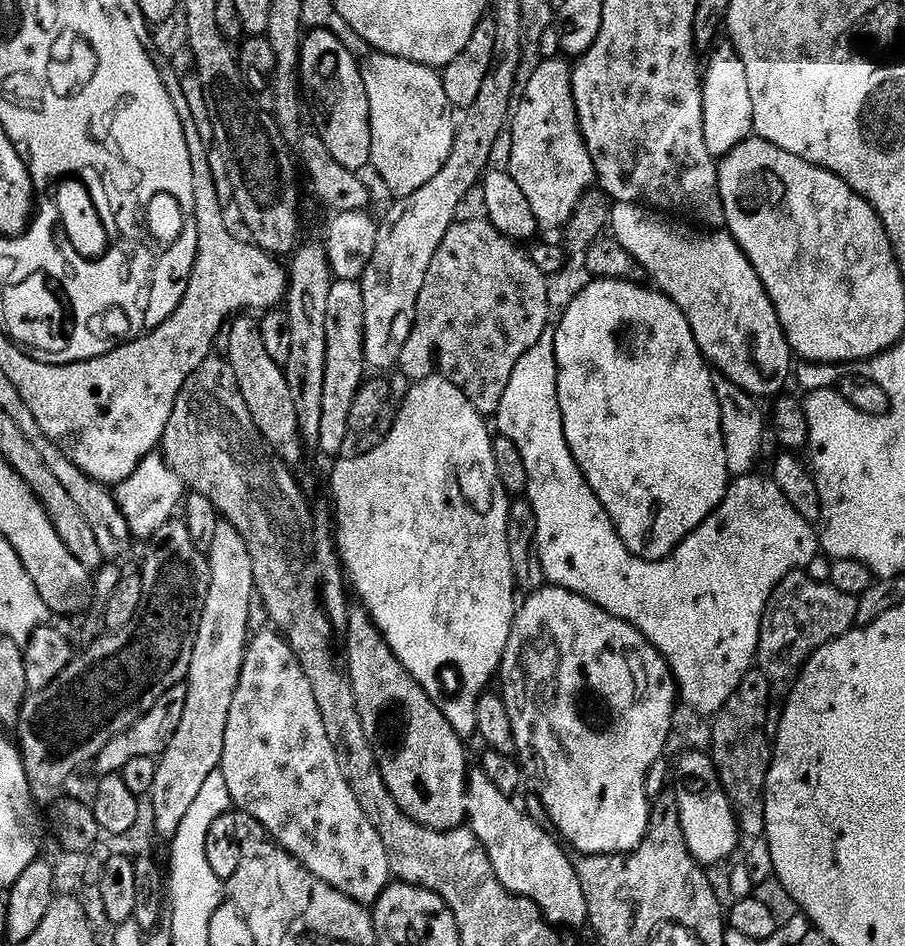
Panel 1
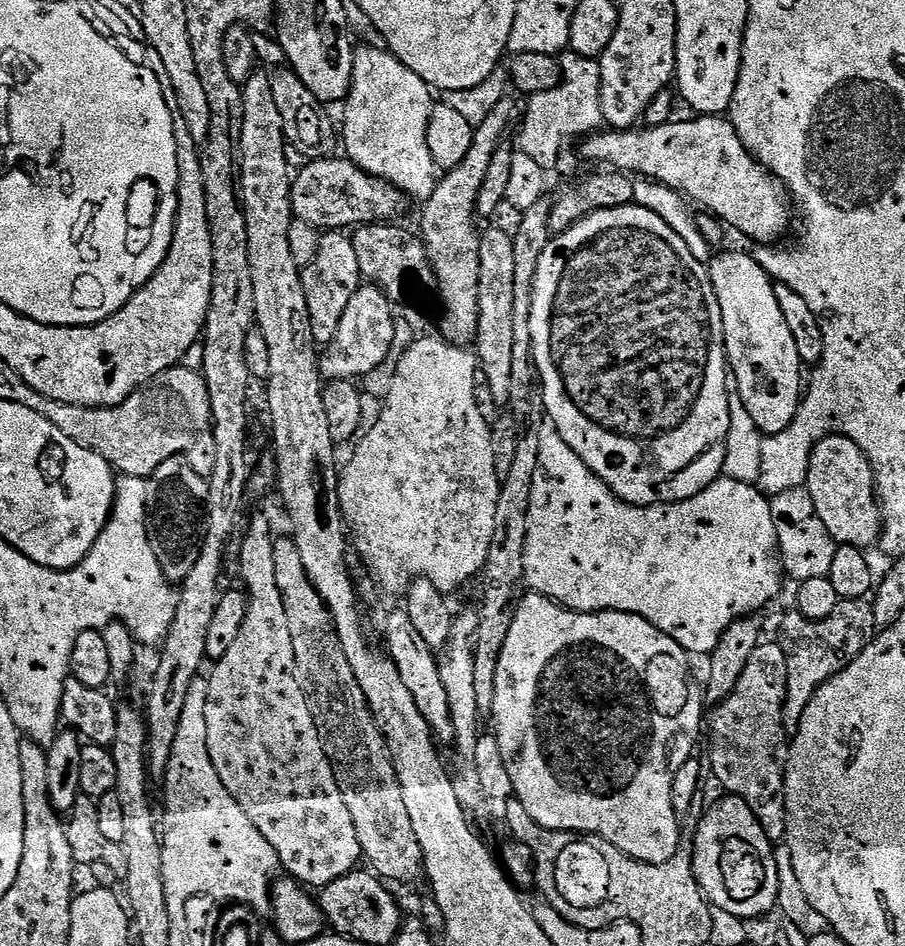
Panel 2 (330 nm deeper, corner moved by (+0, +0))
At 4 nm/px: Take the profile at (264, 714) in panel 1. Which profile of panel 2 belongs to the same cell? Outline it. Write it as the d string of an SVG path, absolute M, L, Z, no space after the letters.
M264 516L254 517L248 533L244 536L244 541L240 544L240 572L244 575L245 585L243 584L243 587L246 589L247 612L238 638L234 638L234 644L230 646L230 650L226 651L225 656L215 661L213 668L216 669L213 670L212 677L208 680L208 697L204 700L204 710L202 710L202 716L206 720L206 732L202 742L208 748L214 770L218 770L218 778L222 778L222 786L226 786L226 790L230 790L230 794L238 802L238 806L242 806L242 810L246 810L250 822L254 822L254 826L258 826L262 838L266 838L266 842L270 842L272 849L277 852L280 859L279 867L284 872L288 871L285 873L301 885L313 884L316 890L323 890L327 884L332 884L338 878L347 876L349 872L353 871L359 865L356 863L361 863L362 853L358 842L358 830L354 830L354 818L350 818L350 810L346 810L342 790L334 778L334 770L331 769L324 744L320 740L320 729L316 727L308 698L295 680L294 638L290 638L290 622L286 622L286 606L282 602L282 594L278 590L278 578L274 578L275 545L276 540L274 535L272 536L271 522Z

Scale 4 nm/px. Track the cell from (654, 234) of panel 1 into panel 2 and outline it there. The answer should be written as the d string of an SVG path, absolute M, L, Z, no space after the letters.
M744 252L716 256L711 261L710 271L713 290L722 310L724 350L734 383L761 433L776 436L794 422L802 399L802 361L798 346L794 346L794 334L790 334L790 326L786 326L782 306L776 297L776 284L768 272L762 270L757 257Z

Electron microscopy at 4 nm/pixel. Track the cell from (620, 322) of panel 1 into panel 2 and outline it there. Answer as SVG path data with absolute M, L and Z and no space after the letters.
M626 228L626 252L588 252L583 246L577 248L554 248L547 246L536 262L536 276L532 282L532 305L530 306L530 338L532 339L532 358L536 371L538 373L538 384L542 389L542 408L556 427L556 432L561 436L562 444L569 447L570 450L584 464L584 467L590 469L595 476L606 484L609 490L626 504L649 505L649 504L677 504L683 500L694 498L702 490L706 490L714 483L715 480L721 479L722 468L719 463L703 464L700 459L708 456L712 451L719 449L724 441L728 439L728 431L730 430L730 406L728 405L728 385L730 383L730 365L728 357L724 350L724 323L722 322L722 310L718 306L716 291L709 290L708 284L704 284L704 276L700 276L700 268L696 268L696 264L692 264L692 260L688 260L688 252L684 252L684 256L680 256L680 251L672 248L672 244L676 244L676 240L660 240L660 236L672 236L672 232L664 232L664 228L660 228L660 232L656 232L654 238L654 246L650 248L650 234L645 231L636 230L636 252L630 252L630 228Z

